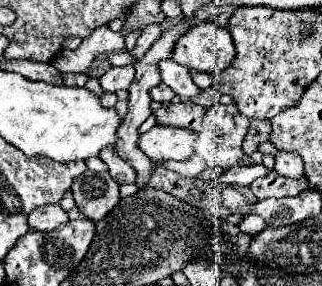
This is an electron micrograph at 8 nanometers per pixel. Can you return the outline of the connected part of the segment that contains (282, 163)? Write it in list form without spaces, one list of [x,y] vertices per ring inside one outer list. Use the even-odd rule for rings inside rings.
[[[279,151],[275,157],[275,171],[283,177],[305,177],[305,169],[303,169],[303,159],[297,153],[287,153],[287,151]]]

